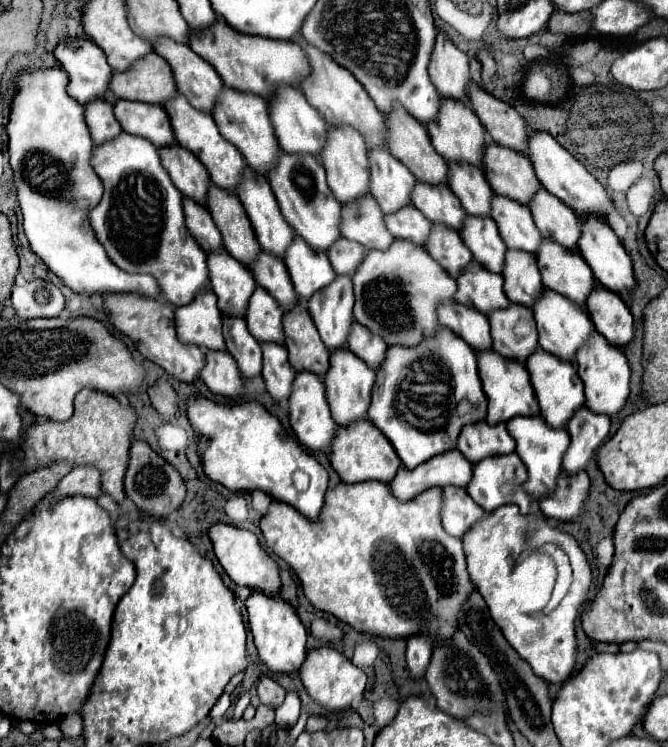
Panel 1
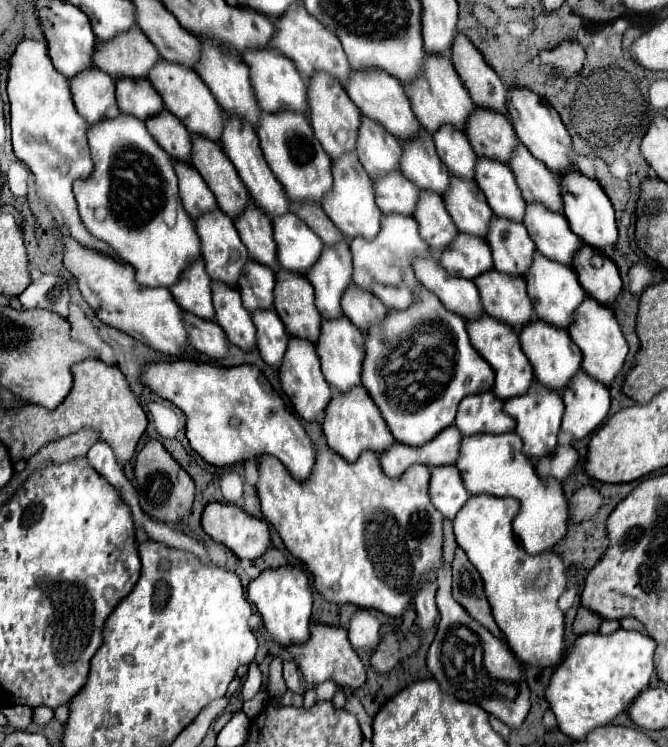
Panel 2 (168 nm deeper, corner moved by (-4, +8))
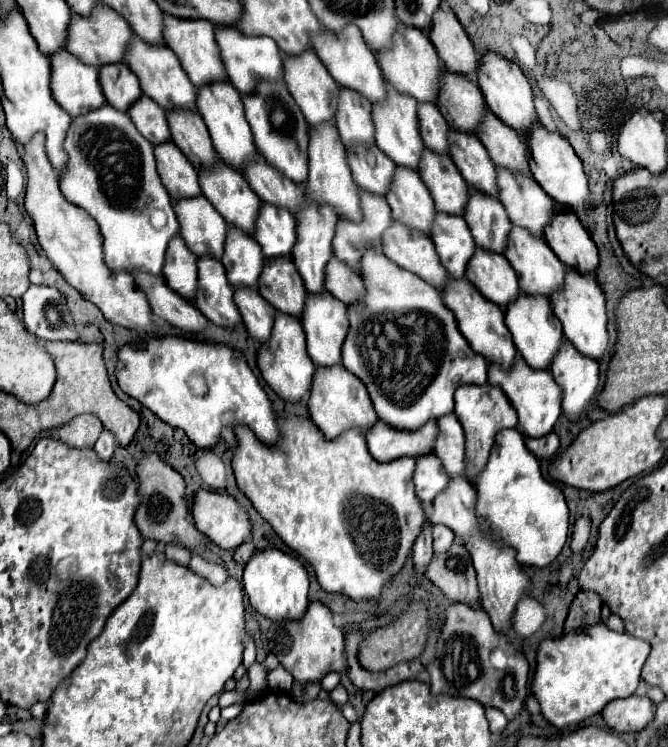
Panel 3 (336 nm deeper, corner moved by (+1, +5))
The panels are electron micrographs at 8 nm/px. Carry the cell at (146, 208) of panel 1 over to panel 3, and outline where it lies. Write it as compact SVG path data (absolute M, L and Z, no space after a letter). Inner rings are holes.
M110 105L104 109L96 109L96 113L88 113L88 117L76 117L72 121L72 129L68 129L68 137L64 141L64 149L68 149L68 171L60 177L60 191L72 203L84 209L100 227L104 237L104 261L110 271L126 271L126 273L150 273L162 275L166 247L172 237L178 235L180 225L170 201L166 187L160 181L154 159L154 145L144 139L134 127L132 119ZM160 209L166 213L166 225L156 229L150 223L150 215Z

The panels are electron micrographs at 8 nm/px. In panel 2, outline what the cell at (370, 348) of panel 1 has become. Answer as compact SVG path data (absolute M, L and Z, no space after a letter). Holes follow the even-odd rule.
M357 284L345 290L345 298L341 298L341 308L343 308L343 314L363 332L369 326L381 322L387 314L385 306L381 306L381 300L375 294L361 290Z

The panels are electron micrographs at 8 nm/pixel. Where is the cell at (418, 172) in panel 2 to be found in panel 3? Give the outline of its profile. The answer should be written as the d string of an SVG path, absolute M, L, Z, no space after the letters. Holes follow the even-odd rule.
M388 85L388 105L384 109L372 109L372 117L376 121L376 135L378 135L378 149L390 157L396 165L418 171L420 169L420 159L424 153L424 141L420 135L420 125L418 125L418 111L416 111L416 101L412 97L400 97L390 89Z

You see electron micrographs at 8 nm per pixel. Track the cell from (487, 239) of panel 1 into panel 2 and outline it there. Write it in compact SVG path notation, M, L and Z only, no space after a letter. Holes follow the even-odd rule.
M453 178L453 186L449 186L449 194L445 194L443 202L461 232L481 238L487 234L493 210L475 180L461 182L461 178Z

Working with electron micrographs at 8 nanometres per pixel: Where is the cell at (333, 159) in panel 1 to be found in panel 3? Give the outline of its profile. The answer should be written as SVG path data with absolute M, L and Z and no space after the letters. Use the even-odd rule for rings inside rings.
M308 53L308 57L286 57L286 85L292 93L294 101L304 113L304 119L310 127L318 127L324 123L334 123L338 101L340 101L340 87L332 81L324 63L316 57L316 53Z

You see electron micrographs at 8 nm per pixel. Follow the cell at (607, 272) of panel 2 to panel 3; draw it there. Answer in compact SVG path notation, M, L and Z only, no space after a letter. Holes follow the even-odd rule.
M556 209L556 225L548 231L546 243L564 265L582 275L596 273L596 267L600 265L598 249L588 231L580 221L576 221L576 217L572 217L572 213L560 213L560 209Z

